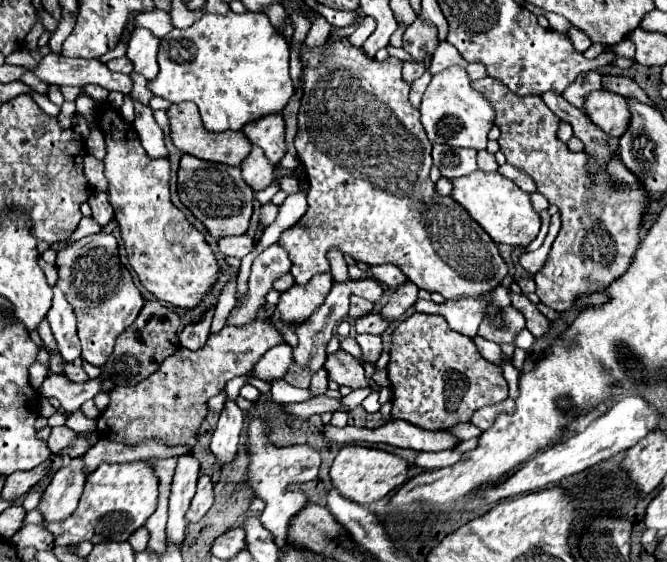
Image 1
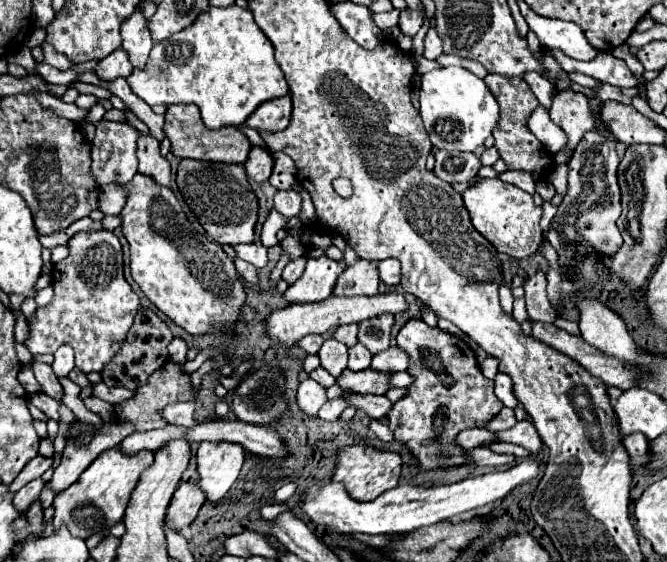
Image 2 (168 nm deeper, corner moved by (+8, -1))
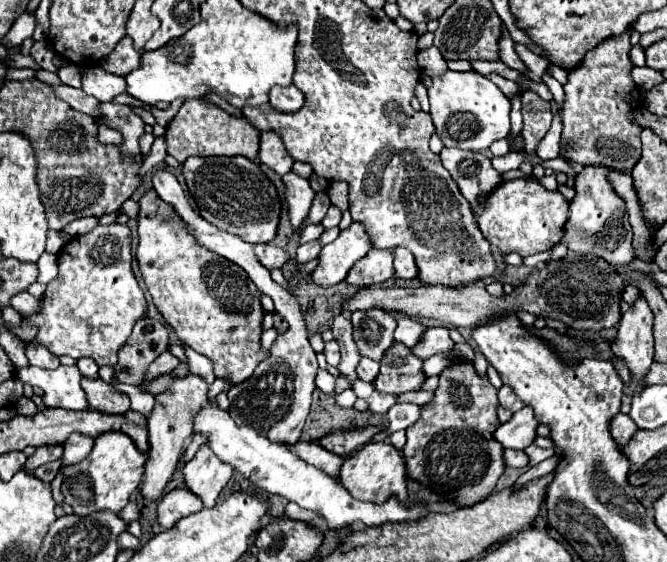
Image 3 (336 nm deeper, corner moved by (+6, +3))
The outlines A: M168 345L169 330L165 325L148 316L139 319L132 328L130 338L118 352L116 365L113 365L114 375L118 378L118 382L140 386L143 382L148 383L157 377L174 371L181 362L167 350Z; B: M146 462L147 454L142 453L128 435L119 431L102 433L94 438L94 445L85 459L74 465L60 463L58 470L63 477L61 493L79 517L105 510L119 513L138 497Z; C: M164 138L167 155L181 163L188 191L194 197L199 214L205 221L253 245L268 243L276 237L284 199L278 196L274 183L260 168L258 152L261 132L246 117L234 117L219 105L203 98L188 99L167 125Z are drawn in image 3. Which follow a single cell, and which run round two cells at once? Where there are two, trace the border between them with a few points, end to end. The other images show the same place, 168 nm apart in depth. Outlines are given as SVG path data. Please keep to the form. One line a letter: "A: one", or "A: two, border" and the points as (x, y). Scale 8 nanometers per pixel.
A: two, border (166, 349), (147, 367), (143, 375), (144, 381)
B: one
C: two, border (257, 161), (243, 155), (193, 155), (189, 156), (181, 164)

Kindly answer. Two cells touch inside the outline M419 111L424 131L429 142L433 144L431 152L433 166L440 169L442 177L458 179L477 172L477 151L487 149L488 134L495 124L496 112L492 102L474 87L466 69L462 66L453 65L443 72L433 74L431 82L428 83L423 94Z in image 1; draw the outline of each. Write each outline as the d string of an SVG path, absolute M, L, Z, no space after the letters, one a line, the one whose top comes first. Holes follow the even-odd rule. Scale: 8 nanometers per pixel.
M453 65L443 72L433 74L431 82L428 83L423 94L419 111L424 131L431 144L446 144L448 147L470 148L477 151L487 149L488 134L495 124L496 112L492 102L474 87L473 81L471 81L466 69L462 66Z
M446 144L433 145L431 156L433 166L438 167L442 177L449 179L463 178L477 172L477 150L453 148Z

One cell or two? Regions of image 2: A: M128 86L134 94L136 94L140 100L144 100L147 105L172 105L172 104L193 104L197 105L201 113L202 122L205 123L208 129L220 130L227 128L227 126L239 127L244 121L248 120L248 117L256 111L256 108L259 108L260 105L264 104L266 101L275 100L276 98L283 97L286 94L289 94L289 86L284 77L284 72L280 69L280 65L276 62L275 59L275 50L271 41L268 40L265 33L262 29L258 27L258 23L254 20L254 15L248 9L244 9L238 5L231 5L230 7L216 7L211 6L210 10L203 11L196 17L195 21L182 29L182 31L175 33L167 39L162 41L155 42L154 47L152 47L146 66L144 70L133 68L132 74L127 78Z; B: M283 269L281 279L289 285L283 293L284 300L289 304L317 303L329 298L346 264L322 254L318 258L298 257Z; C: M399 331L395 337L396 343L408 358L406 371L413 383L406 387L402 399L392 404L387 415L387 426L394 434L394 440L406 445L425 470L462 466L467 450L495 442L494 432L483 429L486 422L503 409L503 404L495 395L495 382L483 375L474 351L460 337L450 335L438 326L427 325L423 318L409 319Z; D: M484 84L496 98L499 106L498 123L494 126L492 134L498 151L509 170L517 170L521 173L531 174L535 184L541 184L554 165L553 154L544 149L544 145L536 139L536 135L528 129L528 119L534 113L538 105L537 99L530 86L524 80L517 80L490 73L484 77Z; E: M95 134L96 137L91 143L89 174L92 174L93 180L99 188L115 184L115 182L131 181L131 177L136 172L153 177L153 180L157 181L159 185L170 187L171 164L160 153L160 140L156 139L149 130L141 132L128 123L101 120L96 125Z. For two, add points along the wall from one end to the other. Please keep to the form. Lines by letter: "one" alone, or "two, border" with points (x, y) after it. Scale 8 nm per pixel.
A: one
B: two, border (306, 258), (301, 275), (289, 285)
C: two, border (482, 428), (465, 428), (455, 436), (454, 442), (466, 450)
D: one
E: two, border (137, 130), (135, 150), (137, 171)

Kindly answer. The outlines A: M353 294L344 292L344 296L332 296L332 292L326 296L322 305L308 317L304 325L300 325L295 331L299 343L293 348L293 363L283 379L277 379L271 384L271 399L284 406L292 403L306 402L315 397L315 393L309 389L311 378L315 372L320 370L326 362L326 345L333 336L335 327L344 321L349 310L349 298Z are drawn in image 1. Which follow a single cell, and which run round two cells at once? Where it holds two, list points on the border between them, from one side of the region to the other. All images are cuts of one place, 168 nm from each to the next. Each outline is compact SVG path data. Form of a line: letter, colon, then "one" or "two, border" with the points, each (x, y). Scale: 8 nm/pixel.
A: two, border (282, 379), (285, 379), (293, 386), (308, 389)

